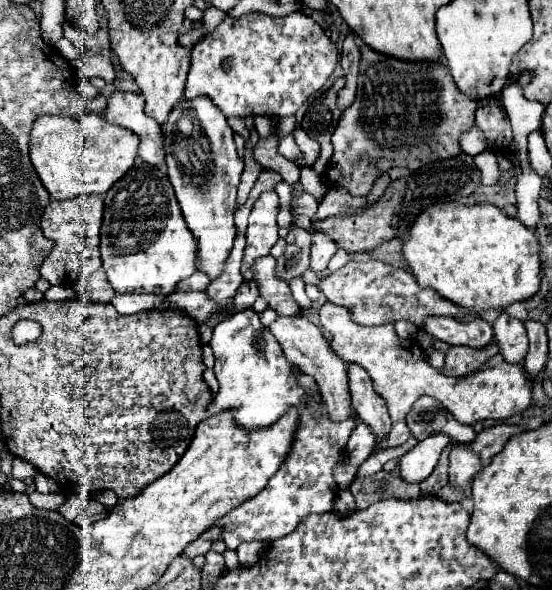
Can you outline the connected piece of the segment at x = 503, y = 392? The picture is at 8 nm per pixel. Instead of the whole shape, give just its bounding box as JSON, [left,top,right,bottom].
[320,302,532,454]

